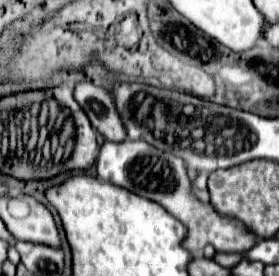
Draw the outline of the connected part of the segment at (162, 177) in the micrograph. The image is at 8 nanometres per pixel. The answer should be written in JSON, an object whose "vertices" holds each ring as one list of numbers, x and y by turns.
{"vertices":[[106,140,98,152,96,174,98,180,126,188,142,198,162,204,172,216,188,226,188,238,184,240,184,246,188,246,190,252,200,252,206,244,212,244,216,252,246,252,256,244,256,236,252,236,240,220,218,214,212,204,202,204,194,198,182,158,162,152,144,140,124,140,120,144]]}

